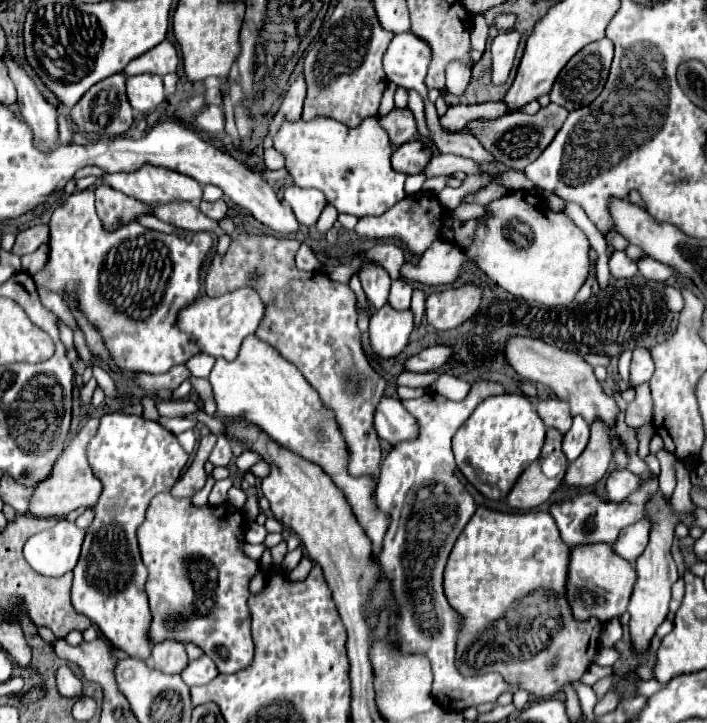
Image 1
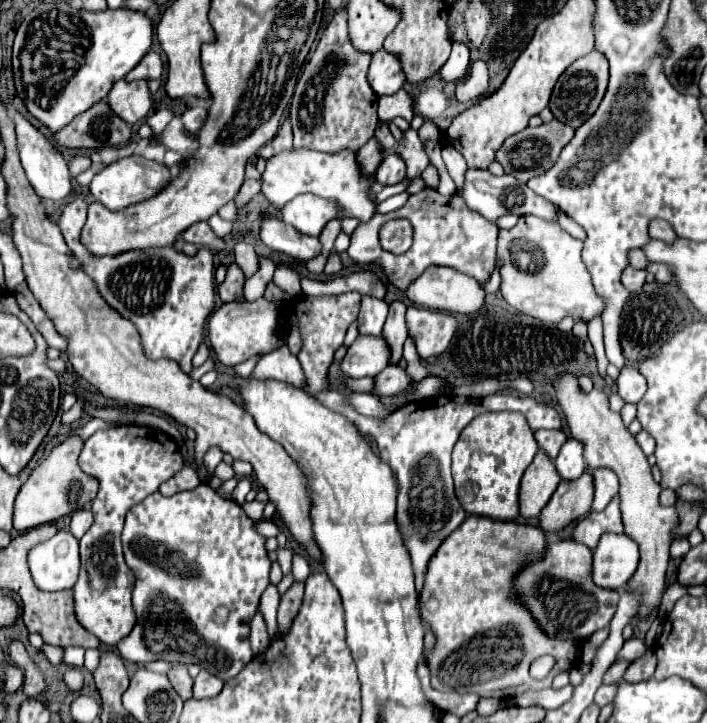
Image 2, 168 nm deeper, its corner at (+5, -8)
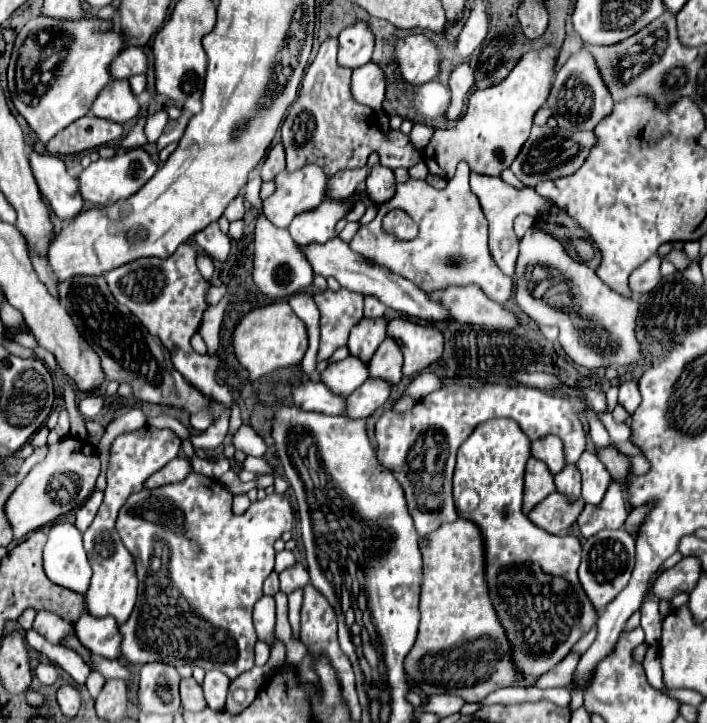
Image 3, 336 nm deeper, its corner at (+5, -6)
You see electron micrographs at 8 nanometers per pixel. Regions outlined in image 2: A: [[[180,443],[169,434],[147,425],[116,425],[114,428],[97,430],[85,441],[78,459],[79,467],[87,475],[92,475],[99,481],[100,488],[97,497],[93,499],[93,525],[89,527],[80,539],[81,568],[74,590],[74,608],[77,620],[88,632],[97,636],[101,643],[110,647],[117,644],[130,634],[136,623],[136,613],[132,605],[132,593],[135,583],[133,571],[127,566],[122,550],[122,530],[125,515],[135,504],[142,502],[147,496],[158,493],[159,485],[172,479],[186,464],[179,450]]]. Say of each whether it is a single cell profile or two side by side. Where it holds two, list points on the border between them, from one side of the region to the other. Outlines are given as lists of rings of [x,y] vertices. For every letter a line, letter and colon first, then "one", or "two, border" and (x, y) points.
A: one

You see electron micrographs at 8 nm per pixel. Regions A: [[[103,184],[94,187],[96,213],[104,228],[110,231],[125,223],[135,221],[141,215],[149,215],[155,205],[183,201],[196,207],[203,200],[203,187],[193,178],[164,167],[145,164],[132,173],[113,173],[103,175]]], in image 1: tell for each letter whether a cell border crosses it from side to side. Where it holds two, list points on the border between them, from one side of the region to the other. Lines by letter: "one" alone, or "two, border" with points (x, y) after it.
A: two, border (104, 183), (129, 195), (153, 206)

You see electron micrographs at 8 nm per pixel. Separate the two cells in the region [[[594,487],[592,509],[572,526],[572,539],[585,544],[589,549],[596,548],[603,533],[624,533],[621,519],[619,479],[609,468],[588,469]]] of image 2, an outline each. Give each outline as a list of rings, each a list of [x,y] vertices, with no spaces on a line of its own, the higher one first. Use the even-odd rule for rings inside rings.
[[[609,468],[588,469],[594,487],[592,510],[603,511],[612,498],[619,493],[619,479]]]
[[[618,495],[612,498],[603,511],[591,509],[587,515],[573,524],[571,532],[572,539],[580,544],[585,544],[589,549],[596,548],[596,544],[598,544],[603,533],[624,533]]]

